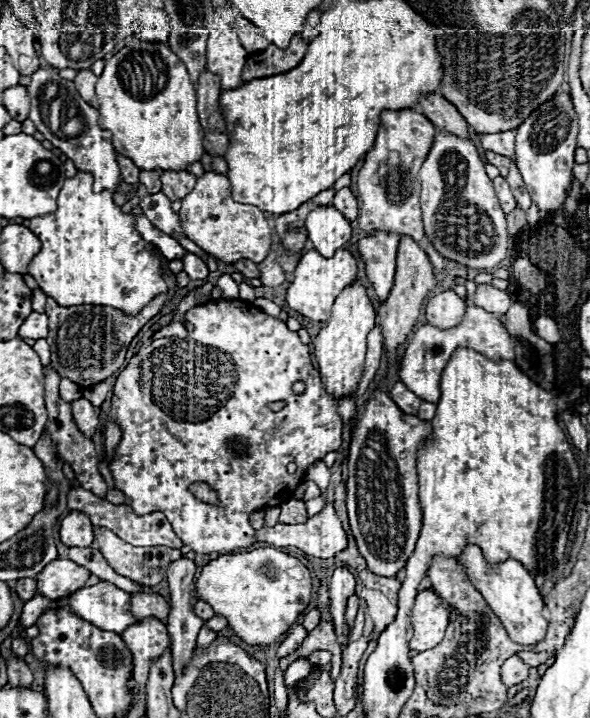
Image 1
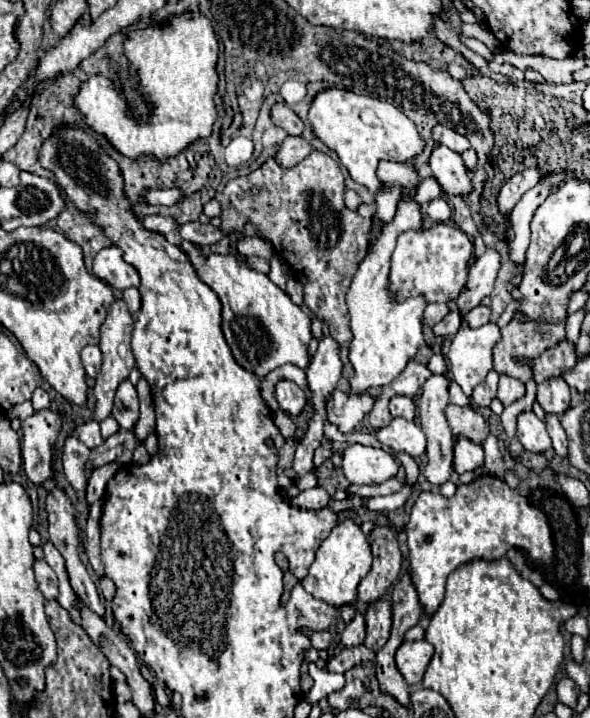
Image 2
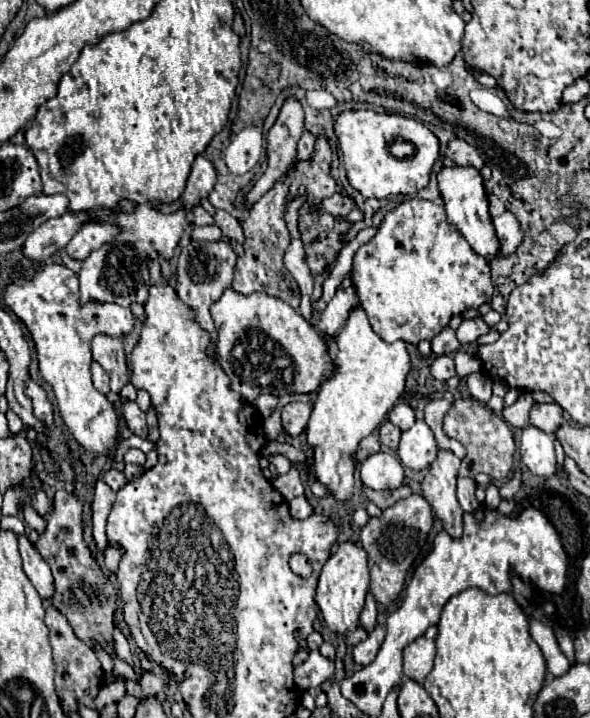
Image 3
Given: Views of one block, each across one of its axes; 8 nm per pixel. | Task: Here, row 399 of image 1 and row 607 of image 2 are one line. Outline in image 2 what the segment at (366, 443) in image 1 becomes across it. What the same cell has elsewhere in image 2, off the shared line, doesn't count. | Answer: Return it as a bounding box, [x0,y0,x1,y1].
[364,600,392,652]

